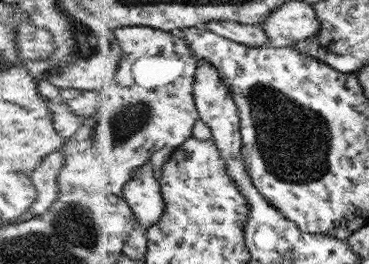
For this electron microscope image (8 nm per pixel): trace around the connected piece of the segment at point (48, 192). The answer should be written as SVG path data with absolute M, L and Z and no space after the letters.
M59 149L47 155L33 171L32 181L38 195L30 210L35 217L43 215L57 200L60 193L58 176L63 165L63 150Z

